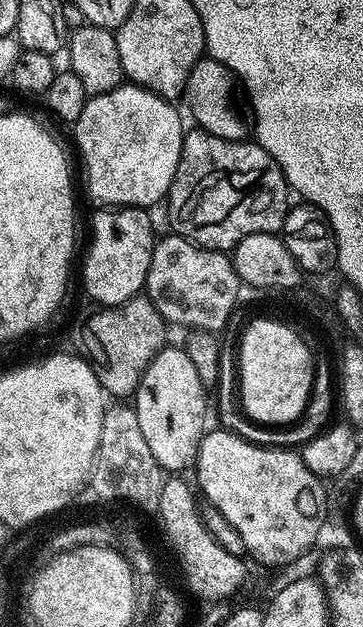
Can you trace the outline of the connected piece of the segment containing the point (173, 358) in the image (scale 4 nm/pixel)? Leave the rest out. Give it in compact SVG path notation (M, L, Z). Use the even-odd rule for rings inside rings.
M184 347L162 348L147 366L135 393L135 407L143 438L151 454L155 454L155 462L159 462L166 473L181 474L184 468L192 469L196 465L201 440L207 431L205 397L199 374L191 358L187 358Z

